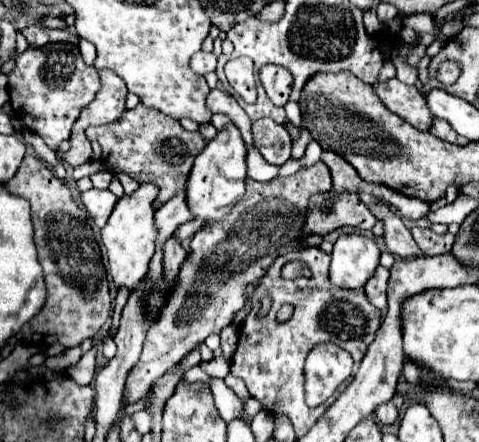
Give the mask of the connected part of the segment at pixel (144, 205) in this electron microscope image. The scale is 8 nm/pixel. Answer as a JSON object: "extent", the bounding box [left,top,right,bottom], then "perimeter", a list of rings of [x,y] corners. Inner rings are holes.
{"extent":[102,183,158,291],"perimeter":[[[142,183],[138,191],[134,191],[130,197],[118,199],[106,227],[102,229],[102,243],[108,249],[110,273],[116,287],[128,287],[130,291],[134,291],[148,271],[148,261],[154,255],[154,237],[156,237],[152,209],[152,201],[156,199],[156,195],[158,195],[156,185]]]}

